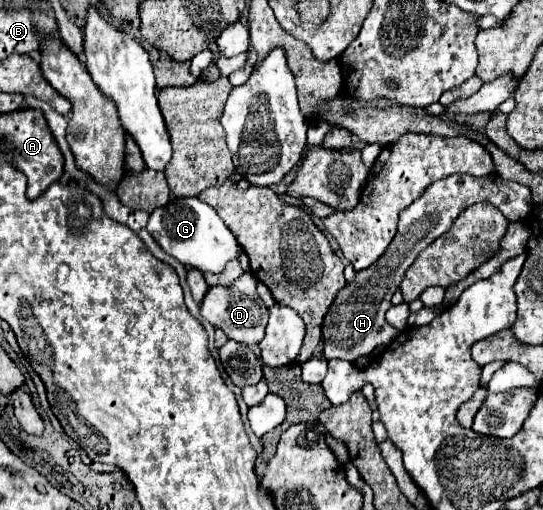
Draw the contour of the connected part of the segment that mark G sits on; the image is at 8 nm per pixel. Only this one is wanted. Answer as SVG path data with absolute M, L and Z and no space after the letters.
M197 197L171 199L165 207L155 209L147 223L147 231L167 255L201 273L221 273L225 265L239 255L237 241L231 235L229 227L207 203Z

